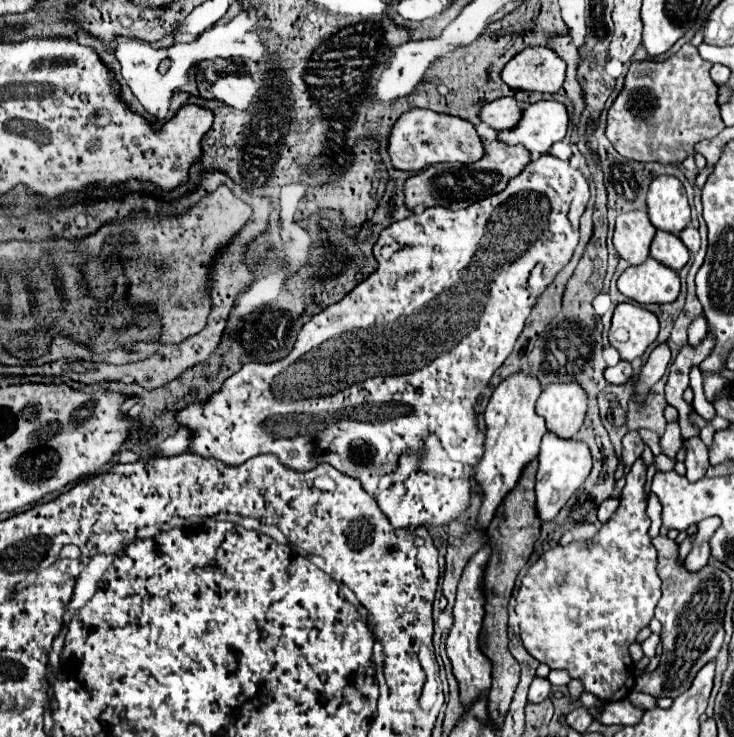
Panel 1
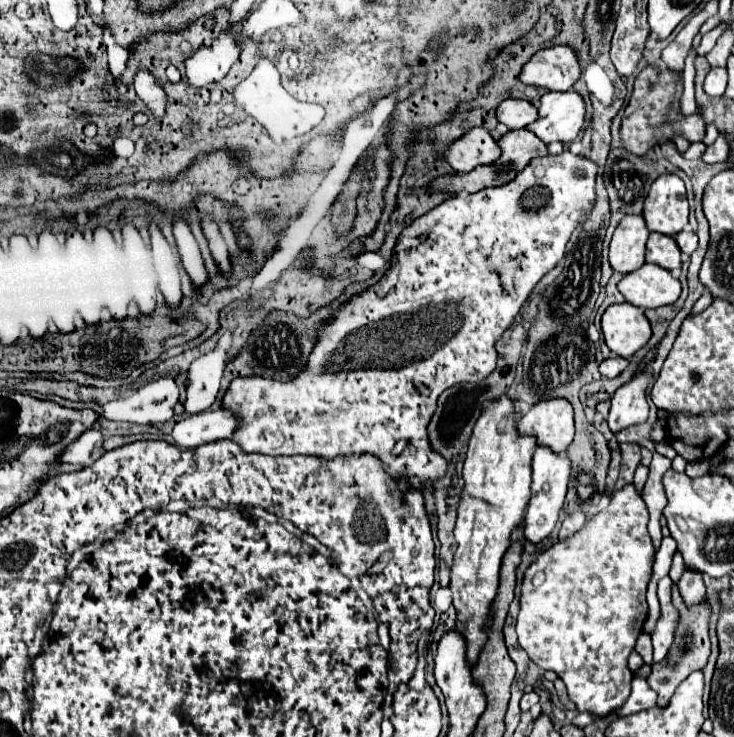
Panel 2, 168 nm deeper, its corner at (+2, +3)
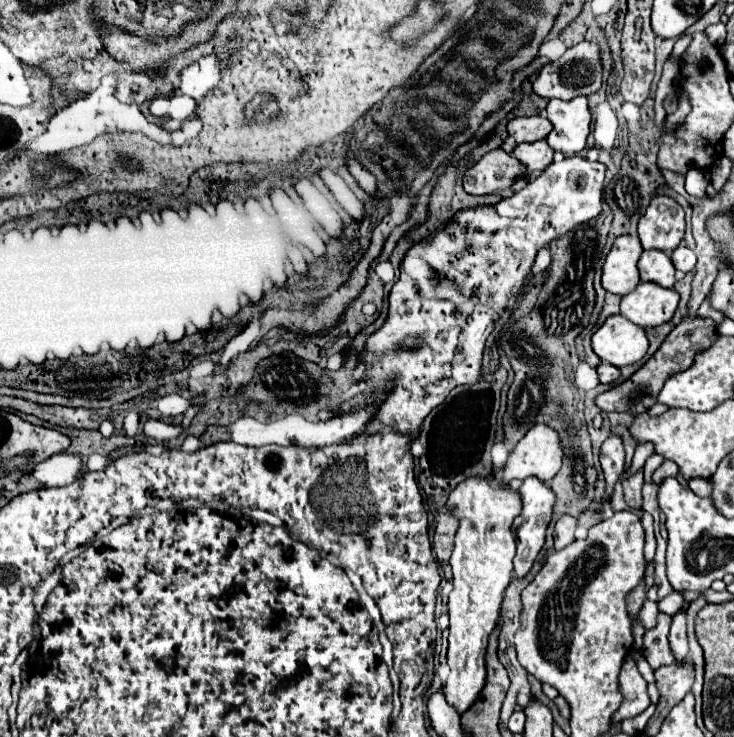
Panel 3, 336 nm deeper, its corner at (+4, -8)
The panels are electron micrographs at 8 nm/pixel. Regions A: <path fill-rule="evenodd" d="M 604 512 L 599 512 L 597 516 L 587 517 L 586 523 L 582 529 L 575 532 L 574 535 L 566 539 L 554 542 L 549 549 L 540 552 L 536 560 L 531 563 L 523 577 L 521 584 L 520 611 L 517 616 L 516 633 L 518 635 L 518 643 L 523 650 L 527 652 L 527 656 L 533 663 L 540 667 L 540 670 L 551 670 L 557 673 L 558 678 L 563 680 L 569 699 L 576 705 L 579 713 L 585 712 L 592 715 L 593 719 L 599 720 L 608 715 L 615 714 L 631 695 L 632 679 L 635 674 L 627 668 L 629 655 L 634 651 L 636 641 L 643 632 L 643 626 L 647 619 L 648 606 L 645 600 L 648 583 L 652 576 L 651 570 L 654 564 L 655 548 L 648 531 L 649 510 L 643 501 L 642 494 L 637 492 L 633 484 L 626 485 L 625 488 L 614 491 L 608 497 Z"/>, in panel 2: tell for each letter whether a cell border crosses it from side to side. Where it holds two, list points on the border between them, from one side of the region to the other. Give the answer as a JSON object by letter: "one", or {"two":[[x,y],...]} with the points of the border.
{"A":"one"}

